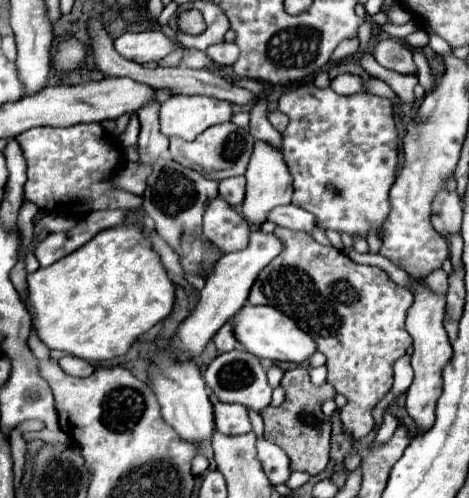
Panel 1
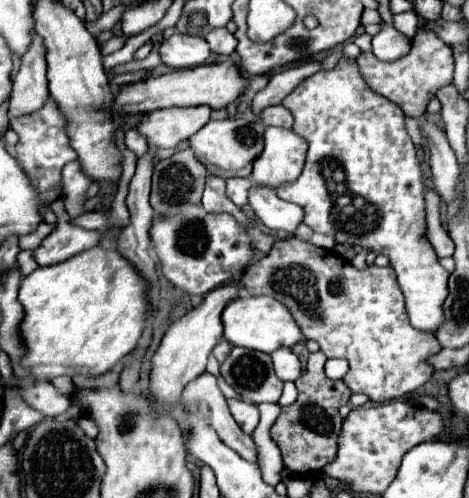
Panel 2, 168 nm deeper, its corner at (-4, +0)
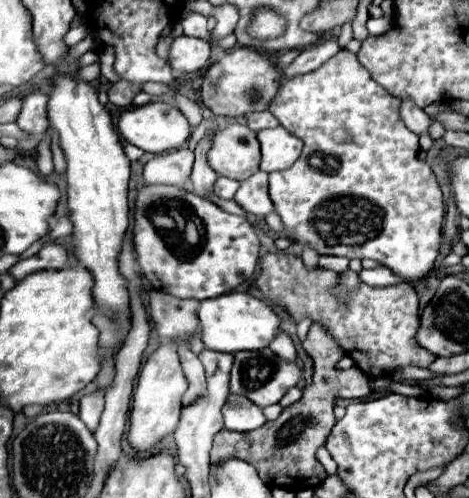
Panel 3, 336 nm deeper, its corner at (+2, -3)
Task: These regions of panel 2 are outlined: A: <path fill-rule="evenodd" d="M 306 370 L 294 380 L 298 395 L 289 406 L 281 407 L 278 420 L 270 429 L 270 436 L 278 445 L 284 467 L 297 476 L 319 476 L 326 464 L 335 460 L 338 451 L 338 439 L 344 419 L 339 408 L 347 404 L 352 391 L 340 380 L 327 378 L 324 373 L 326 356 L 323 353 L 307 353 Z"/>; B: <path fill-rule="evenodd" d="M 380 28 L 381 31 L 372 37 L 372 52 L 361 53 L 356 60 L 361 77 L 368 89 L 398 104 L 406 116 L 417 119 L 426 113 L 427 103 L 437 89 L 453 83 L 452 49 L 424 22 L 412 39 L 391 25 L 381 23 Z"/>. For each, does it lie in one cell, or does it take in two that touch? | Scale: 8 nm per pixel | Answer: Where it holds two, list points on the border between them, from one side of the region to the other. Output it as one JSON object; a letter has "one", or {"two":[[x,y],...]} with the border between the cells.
{"A":"one","B":{"two":[[411,39],[408,52],[395,61],[383,61],[372,52]]}}

